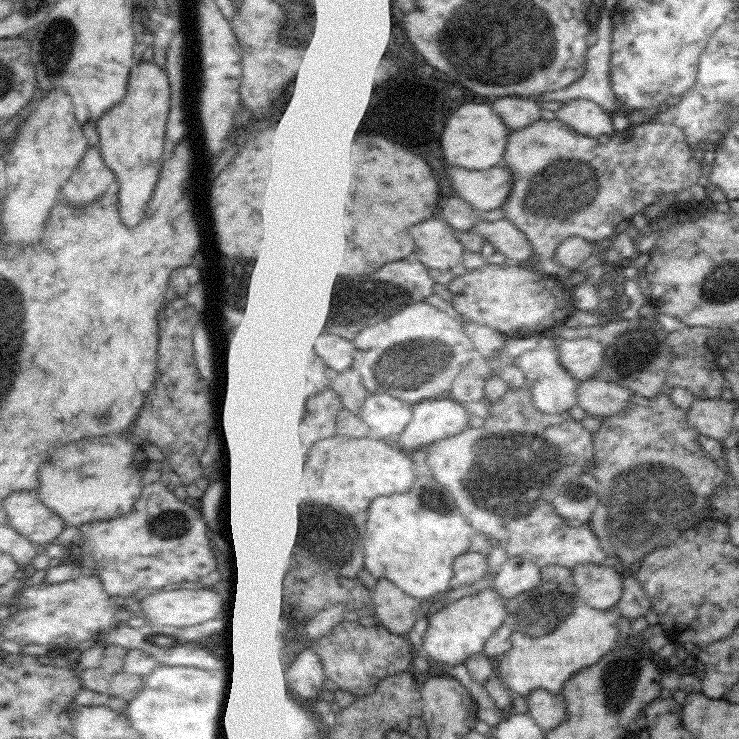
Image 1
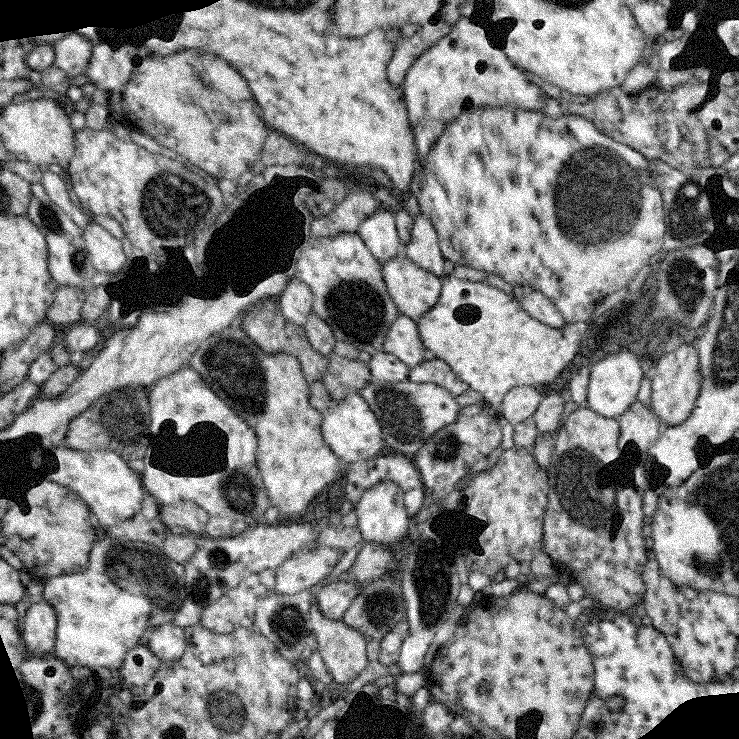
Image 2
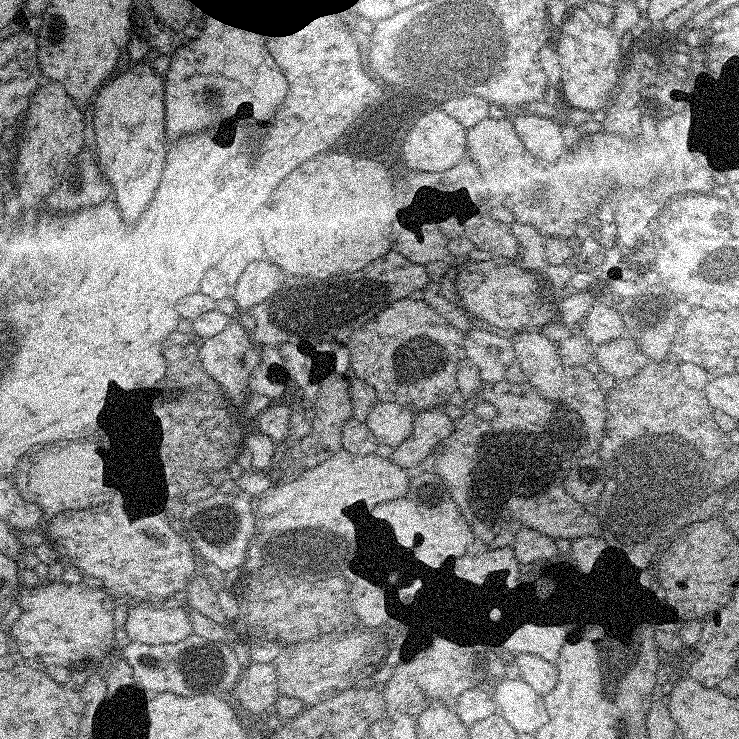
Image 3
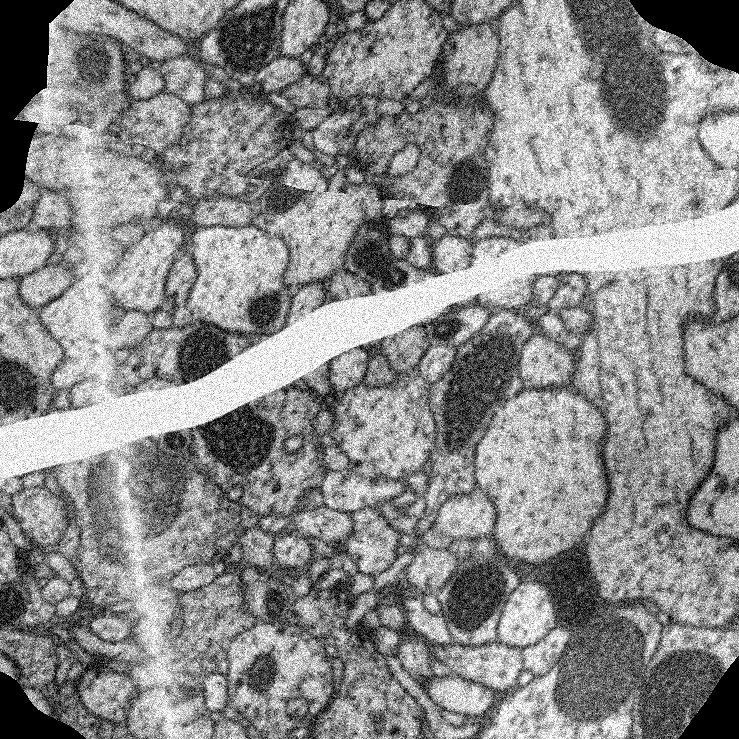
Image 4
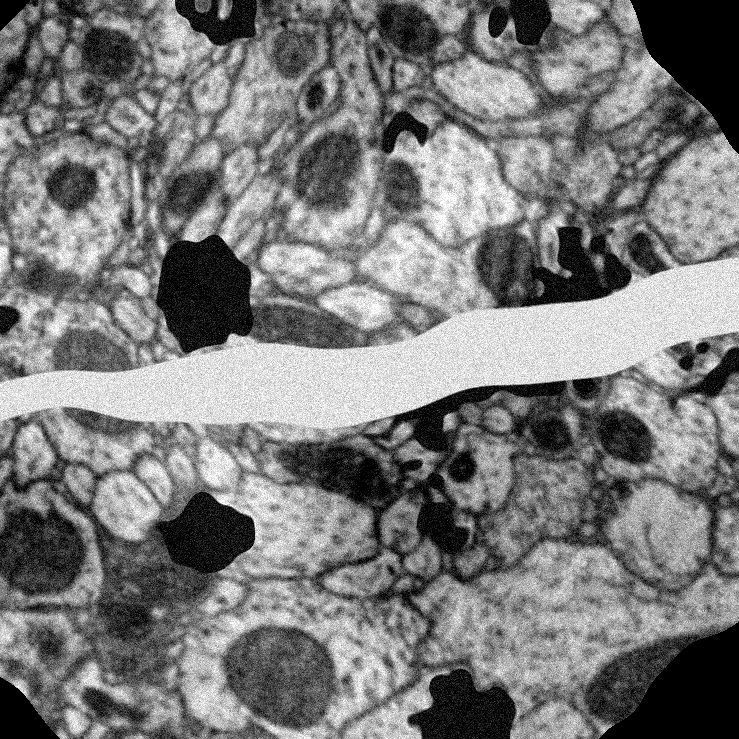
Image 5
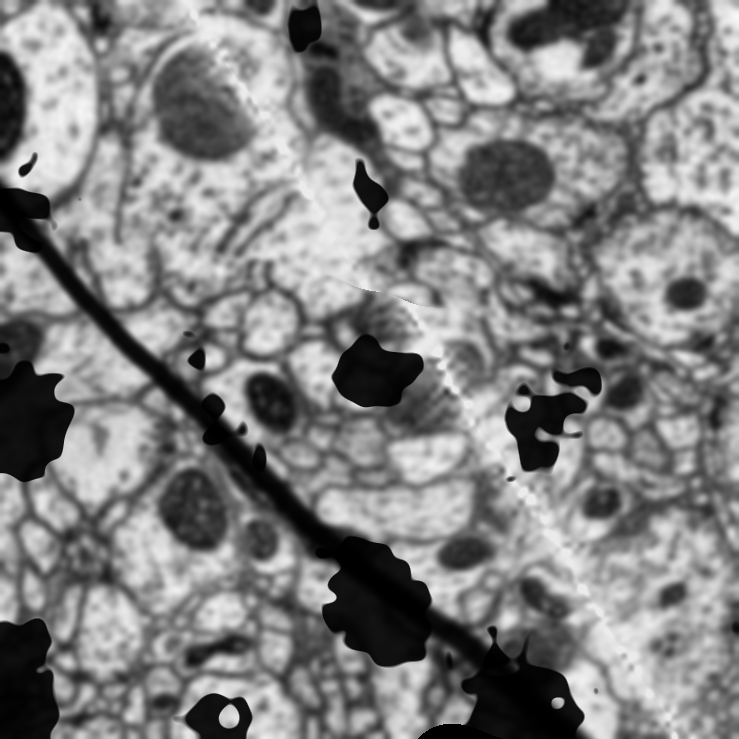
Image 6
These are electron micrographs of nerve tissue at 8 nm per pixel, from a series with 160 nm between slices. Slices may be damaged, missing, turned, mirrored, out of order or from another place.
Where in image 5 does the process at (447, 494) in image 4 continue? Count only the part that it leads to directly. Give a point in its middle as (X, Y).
(349, 463)

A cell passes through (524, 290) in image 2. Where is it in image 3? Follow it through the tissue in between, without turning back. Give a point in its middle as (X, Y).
(234, 264)

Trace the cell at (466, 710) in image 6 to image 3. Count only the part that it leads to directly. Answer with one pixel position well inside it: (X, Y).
(445, 657)

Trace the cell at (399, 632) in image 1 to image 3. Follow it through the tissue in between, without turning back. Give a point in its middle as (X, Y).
(376, 608)

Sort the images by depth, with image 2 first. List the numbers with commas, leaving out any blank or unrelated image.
2, 6, 5, 1, 3, 4

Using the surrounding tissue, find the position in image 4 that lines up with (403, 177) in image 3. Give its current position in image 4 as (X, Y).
(520, 565)

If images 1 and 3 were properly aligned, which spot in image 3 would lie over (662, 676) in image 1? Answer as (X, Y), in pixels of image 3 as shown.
(656, 674)

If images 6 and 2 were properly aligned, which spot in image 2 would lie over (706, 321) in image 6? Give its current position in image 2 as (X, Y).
(480, 705)

